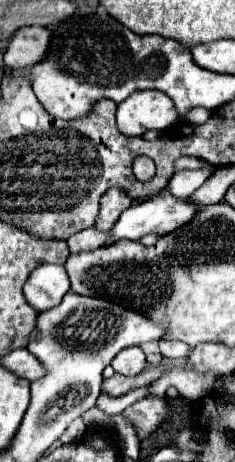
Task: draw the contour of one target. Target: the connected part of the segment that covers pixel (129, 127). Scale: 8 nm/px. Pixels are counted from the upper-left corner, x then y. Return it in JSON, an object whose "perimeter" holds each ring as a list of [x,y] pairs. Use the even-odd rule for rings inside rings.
{"perimeter":[[[140,91],[118,105],[118,129],[128,135],[144,135],[150,129],[166,129],[174,125],[174,103],[160,91]]]}

